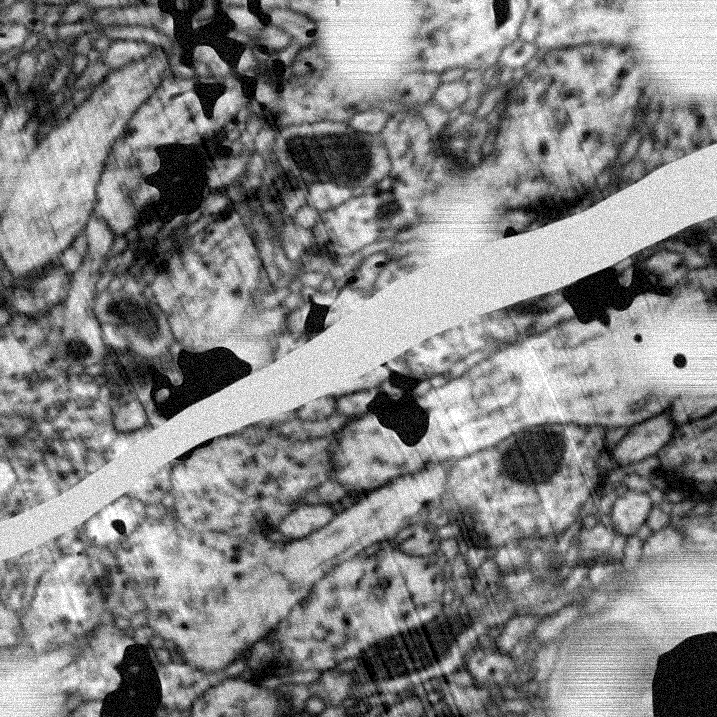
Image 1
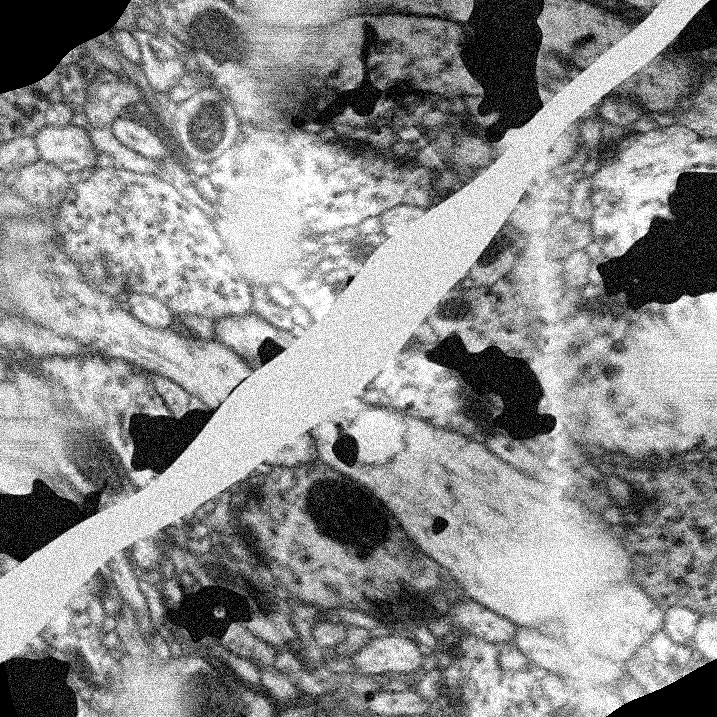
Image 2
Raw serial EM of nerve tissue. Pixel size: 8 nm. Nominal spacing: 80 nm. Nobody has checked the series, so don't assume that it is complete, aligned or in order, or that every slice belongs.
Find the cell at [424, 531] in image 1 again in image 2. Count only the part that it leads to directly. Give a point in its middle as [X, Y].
[177, 402]

